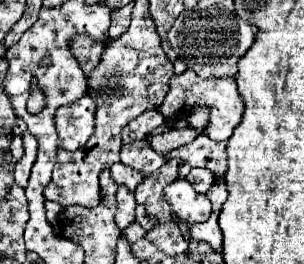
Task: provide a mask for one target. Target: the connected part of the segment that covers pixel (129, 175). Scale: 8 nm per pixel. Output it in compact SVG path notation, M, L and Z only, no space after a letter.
M114 163L110 167L110 171L112 171L112 179L118 185L126 185L130 191L134 191L136 185L142 181L142 175L136 169L132 169L132 167L124 165L124 163Z

